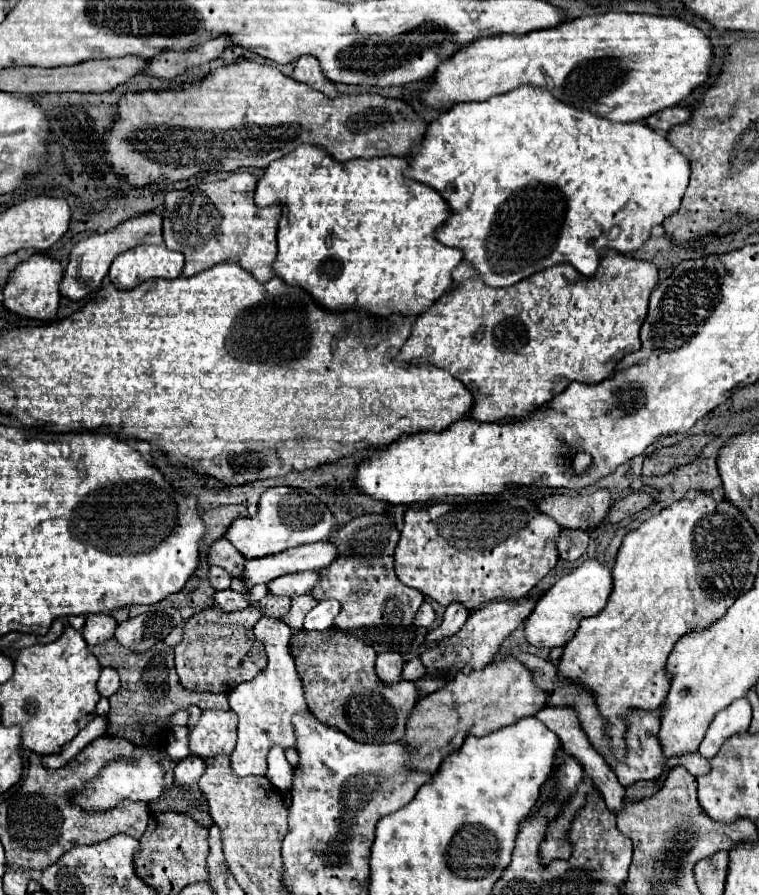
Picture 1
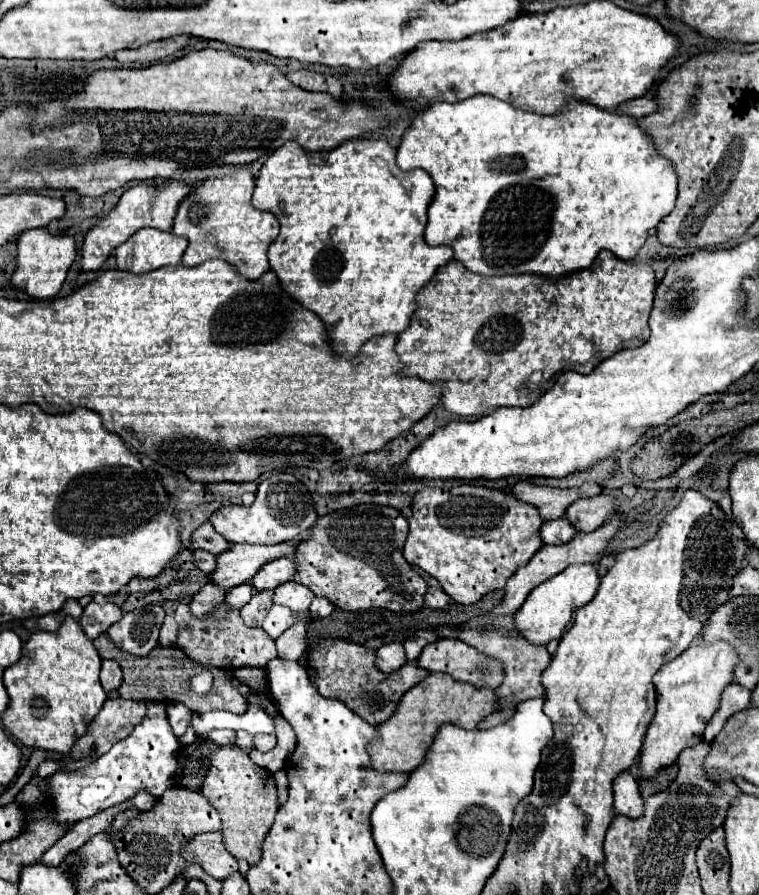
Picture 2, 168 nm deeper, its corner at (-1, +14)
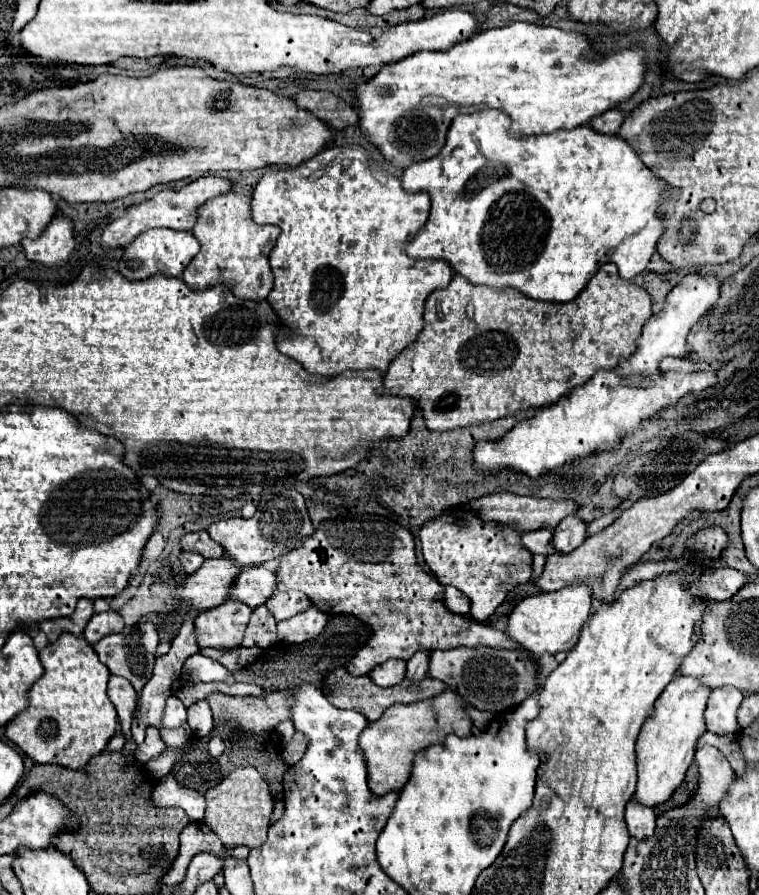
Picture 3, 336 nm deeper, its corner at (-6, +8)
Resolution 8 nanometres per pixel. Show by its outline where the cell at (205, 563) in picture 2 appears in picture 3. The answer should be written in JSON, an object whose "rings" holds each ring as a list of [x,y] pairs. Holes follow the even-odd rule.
{"rings":[[[181,553],[181,563],[187,573],[195,573],[203,565],[203,557],[199,553]]]}

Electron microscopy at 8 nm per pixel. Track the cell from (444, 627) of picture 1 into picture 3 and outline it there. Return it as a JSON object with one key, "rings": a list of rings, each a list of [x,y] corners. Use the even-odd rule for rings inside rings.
{"rings":[[[417,651],[407,661],[407,679],[419,681],[427,675],[427,669],[429,669],[429,651]]]}

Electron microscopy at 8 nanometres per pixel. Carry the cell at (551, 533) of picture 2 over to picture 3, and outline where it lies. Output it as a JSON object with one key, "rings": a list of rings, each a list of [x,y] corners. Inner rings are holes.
{"rings":[[[537,529],[537,531],[523,533],[523,545],[525,545],[531,553],[541,553],[541,555],[551,555],[551,553],[555,553],[553,533],[551,533],[549,529]]]}

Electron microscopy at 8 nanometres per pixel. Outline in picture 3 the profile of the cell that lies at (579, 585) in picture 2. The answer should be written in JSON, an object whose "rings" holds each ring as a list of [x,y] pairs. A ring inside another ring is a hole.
{"rings":[[[587,583],[565,585],[553,593],[539,593],[523,599],[513,613],[509,615],[507,635],[515,639],[523,649],[527,649],[533,657],[541,657],[543,653],[559,653],[575,647],[579,639],[579,631],[593,607],[593,589]]]}

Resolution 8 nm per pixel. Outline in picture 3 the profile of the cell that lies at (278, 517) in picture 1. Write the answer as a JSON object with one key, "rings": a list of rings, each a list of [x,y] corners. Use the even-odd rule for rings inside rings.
{"rings":[[[265,487],[259,499],[259,509],[251,519],[243,517],[231,517],[221,519],[213,525],[209,525],[209,535],[213,541],[217,541],[229,557],[233,557],[239,565],[259,565],[271,559],[277,559],[291,549],[299,547],[299,543],[305,541],[313,533],[313,523],[309,519],[305,499],[303,495],[293,487]]]}

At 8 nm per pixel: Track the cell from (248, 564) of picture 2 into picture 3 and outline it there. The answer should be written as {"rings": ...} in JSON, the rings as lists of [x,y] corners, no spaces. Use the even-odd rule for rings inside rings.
{"rings":[[[229,557],[207,559],[195,575],[189,575],[179,591],[183,607],[203,611],[213,609],[229,599],[229,589],[239,577],[241,565]]]}

